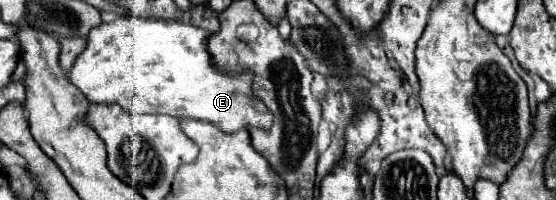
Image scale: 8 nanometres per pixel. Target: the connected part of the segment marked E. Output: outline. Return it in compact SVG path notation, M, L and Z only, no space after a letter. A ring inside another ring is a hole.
M118 17L110 23L102 23L86 37L86 49L74 61L68 71L68 79L86 95L94 105L120 105L124 111L136 113L166 113L172 117L192 117L210 121L224 133L234 133L238 129L272 125L272 115L268 109L252 97L252 73L244 71L238 77L222 75L210 61L206 51L206 31L180 21L152 21L142 17Z

